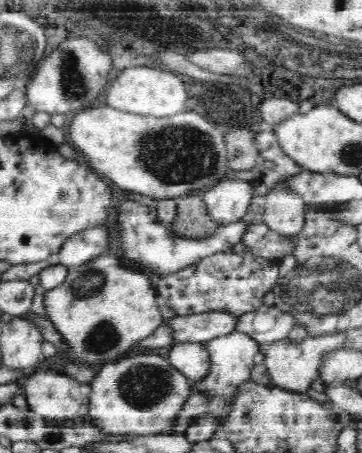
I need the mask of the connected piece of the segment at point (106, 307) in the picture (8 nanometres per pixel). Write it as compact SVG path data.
M103 255L82 267L69 269L63 286L46 293L43 303L48 319L73 347L74 355L87 365L98 367L123 357L125 351L131 350L140 339L148 337L162 325L164 317L156 305L156 296L152 279L139 267L128 265L122 257Z

